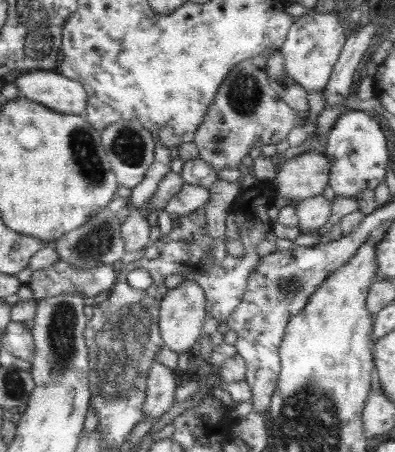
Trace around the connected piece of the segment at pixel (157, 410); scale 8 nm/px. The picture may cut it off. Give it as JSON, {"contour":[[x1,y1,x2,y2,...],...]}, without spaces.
{"contour":[[155,360,150,368,147,401,143,407,146,417,163,417,173,407,180,379,181,376,173,369]]}

